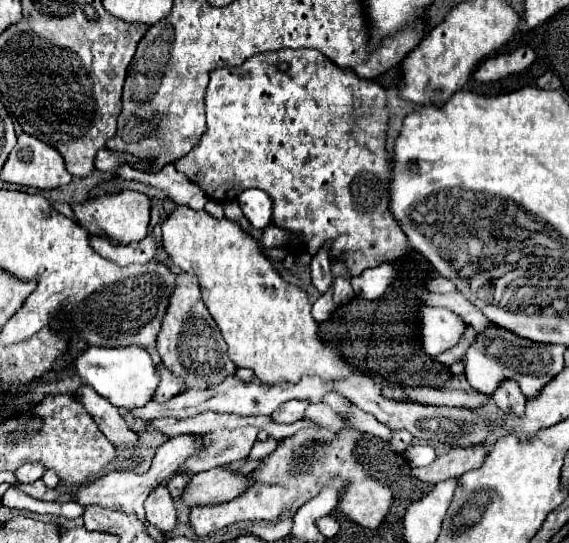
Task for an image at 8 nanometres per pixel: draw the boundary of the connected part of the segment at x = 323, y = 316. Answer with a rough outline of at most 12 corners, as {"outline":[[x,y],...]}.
{"outline":[[326,290],[314,304],[312,316],[316,322],[330,318],[336,308],[332,290]]}

